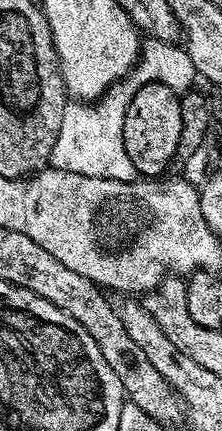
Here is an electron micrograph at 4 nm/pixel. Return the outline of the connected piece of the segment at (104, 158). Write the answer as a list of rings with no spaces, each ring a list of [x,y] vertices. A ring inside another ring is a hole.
[[[145,39],[138,57],[138,63],[130,73],[114,82],[97,101],[97,104],[68,104],[61,121],[60,134],[53,144],[50,166],[55,170],[74,172],[76,175],[93,178],[124,180],[135,182],[139,173],[124,149],[124,113],[140,87],[148,83],[160,83],[170,87],[177,94],[190,90],[197,81],[195,65],[185,47],[162,42],[158,39]]]

